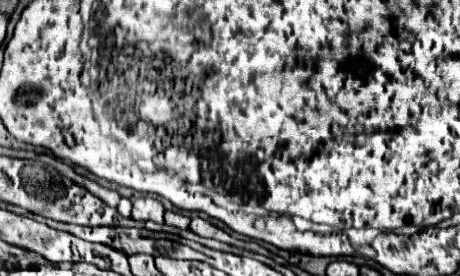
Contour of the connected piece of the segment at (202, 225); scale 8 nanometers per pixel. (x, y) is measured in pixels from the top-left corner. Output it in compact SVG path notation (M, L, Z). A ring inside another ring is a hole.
M194 216L192 222L190 222L190 230L196 232L196 234L200 234L200 236L208 236L208 238L212 238L214 232L216 232L216 226L210 224L208 220L200 218L200 216Z

